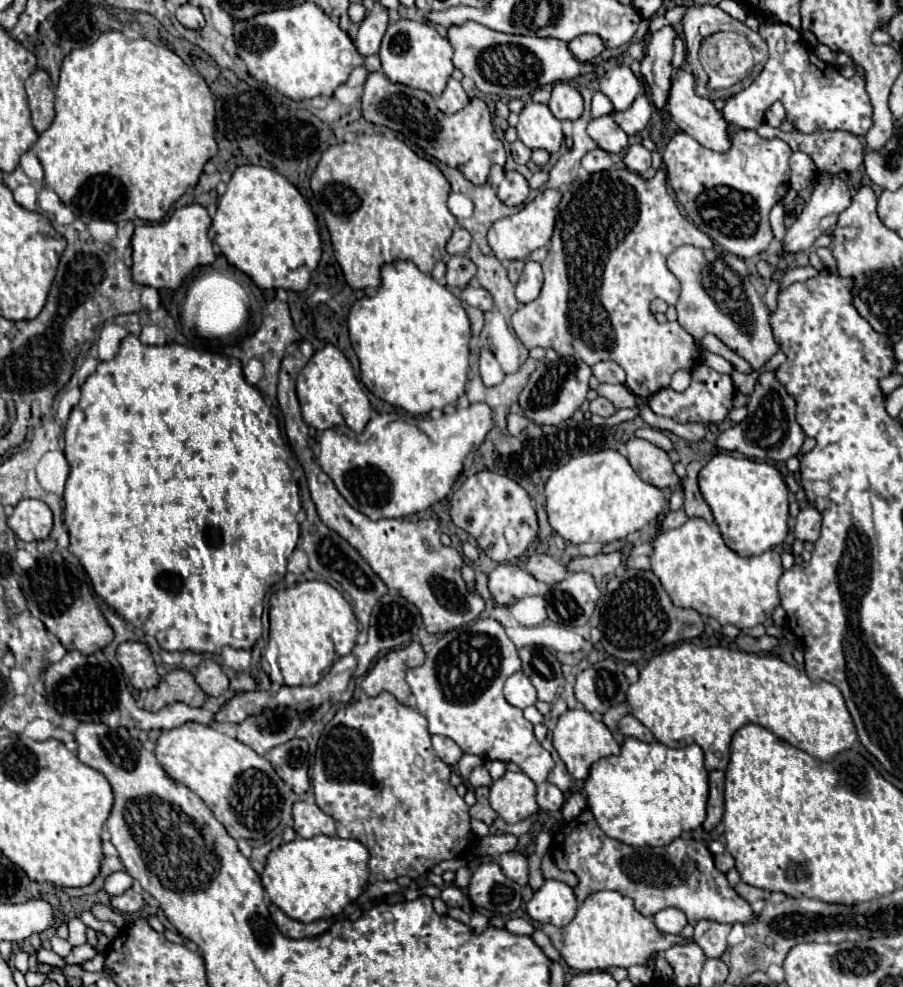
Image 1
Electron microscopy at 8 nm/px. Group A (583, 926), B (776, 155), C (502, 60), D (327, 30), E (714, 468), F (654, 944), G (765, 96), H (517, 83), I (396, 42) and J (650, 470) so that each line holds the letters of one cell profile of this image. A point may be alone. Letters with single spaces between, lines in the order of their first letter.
A F
B
C H
D
E
G
I
J

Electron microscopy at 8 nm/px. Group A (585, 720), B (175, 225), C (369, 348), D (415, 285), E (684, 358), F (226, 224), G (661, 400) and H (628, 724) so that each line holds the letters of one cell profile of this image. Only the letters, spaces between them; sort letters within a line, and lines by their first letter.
A
B
C D
E
F
G
H

